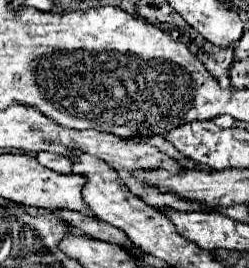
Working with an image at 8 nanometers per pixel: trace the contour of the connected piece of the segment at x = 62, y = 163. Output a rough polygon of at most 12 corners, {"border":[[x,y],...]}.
{"border":[[37,154],[39,164],[59,174],[71,174],[71,158],[53,154]]}

